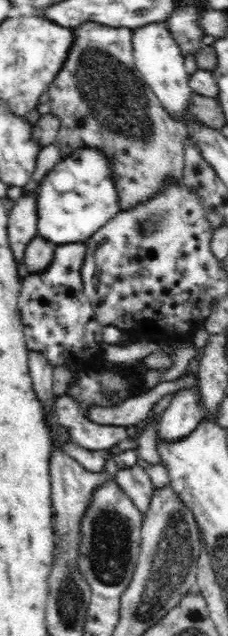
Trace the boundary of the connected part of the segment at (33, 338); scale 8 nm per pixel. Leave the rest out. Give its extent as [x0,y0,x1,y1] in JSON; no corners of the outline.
[18,241,104,378]

